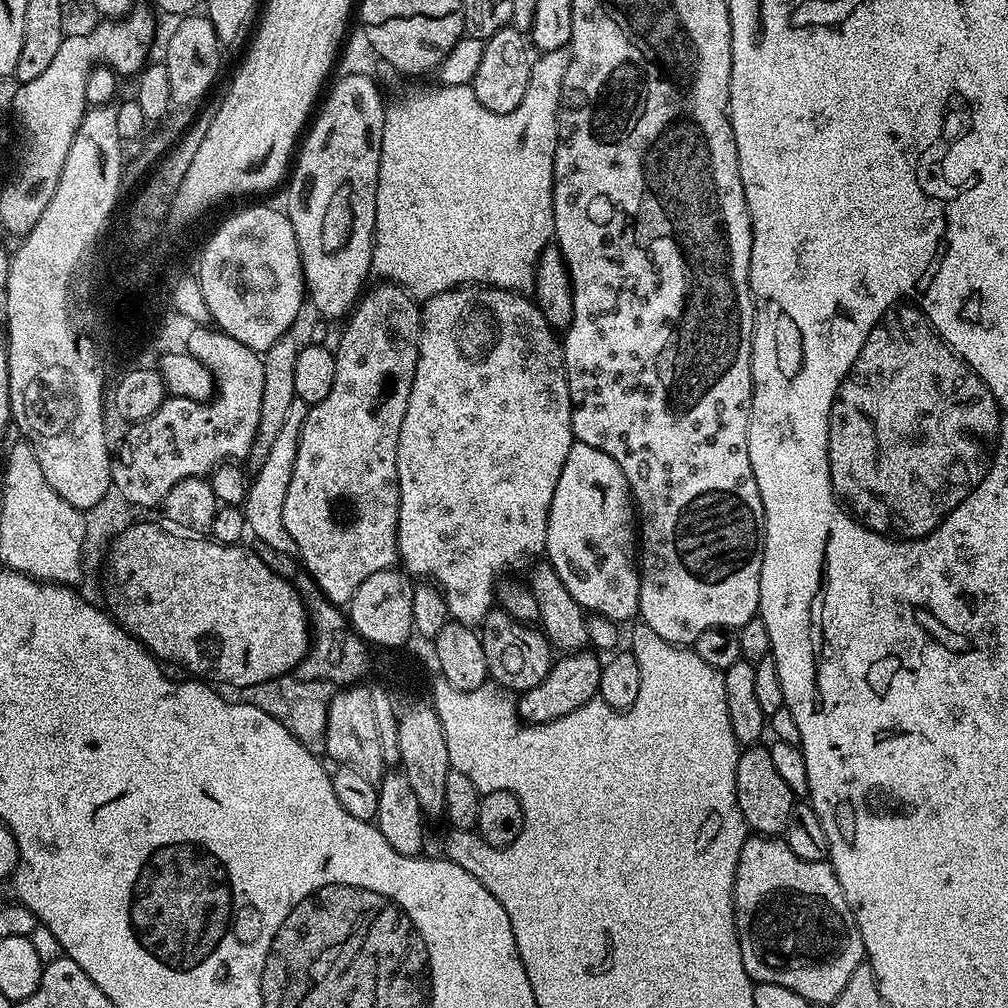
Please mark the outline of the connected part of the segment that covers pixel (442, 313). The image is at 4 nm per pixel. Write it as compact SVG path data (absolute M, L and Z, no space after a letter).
M465 286L452 288L423 301L420 313L420 345L418 366L414 370L414 382L410 390L410 402L406 402L406 418L402 418L402 434L398 434L398 486L400 509L398 510L398 534L396 551L403 571L409 577L423 578L440 589L448 607L448 615L455 623L469 626L483 625L493 611L493 588L511 568L520 568L524 560L545 551L548 542L548 515L554 498L554 486L566 466L566 454L574 442L572 434L572 403L568 375L564 369L564 349L557 333L548 325L540 309L527 295L507 292L505 288Z

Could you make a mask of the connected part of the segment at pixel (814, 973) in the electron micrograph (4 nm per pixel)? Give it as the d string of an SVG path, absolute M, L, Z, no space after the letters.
M749 835L738 858L732 897L742 966L754 982L778 982L802 994L809 1005L831 1006L850 974L865 963L862 934L827 859L803 860L782 838Z

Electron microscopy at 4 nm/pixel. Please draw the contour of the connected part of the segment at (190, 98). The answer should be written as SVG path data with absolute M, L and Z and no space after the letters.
M189 14L177 24L180 25L169 34L168 45L165 46L164 56L162 56L162 63L166 66L166 74L170 74L172 102L176 106L191 106L190 104L196 103L196 105L199 105L205 99L203 96L211 90L212 83L215 82L216 75L220 72L220 51L222 51L222 45L207 15Z

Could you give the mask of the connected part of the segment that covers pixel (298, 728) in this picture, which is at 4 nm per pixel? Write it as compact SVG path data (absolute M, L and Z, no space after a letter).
M289 674L241 689L240 698L243 703L258 706L263 713L269 714L303 744L316 746L323 741L327 729L329 704L335 691L335 685L327 680L303 682Z

